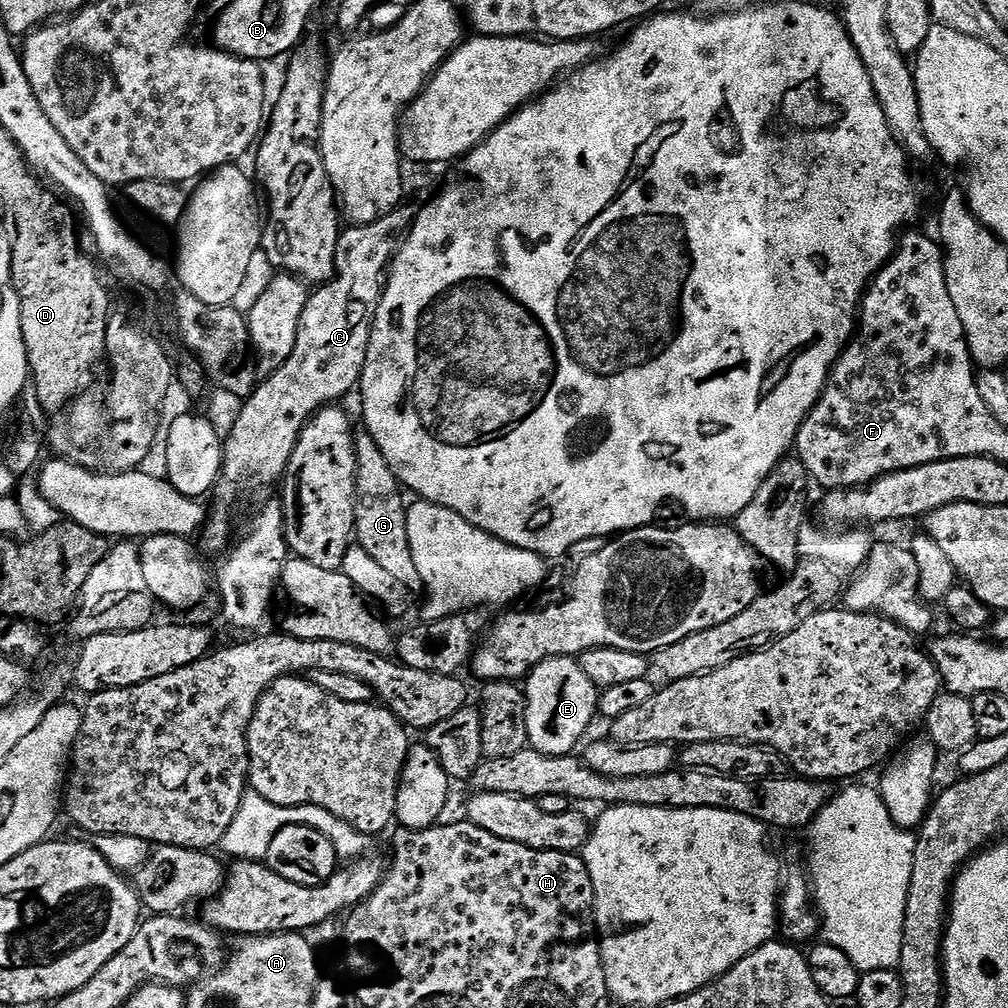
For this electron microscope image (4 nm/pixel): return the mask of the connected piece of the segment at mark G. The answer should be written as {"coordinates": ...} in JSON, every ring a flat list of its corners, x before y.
{"coordinates":[[366,430,355,433,356,445,356,530,355,539,378,566,389,571,402,586,409,590,423,589,422,574,418,574,418,566,414,566,414,554,410,550,408,537,408,508,404,504,405,493,394,470,386,462,382,450,378,450,378,442]]}

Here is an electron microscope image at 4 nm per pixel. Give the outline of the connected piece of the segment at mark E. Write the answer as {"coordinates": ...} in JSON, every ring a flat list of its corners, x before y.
{"coordinates":[[559,656,542,662,528,673,523,690,528,747,547,756,573,755,581,747,592,719,597,719,600,707,600,692,582,674,579,659]]}

